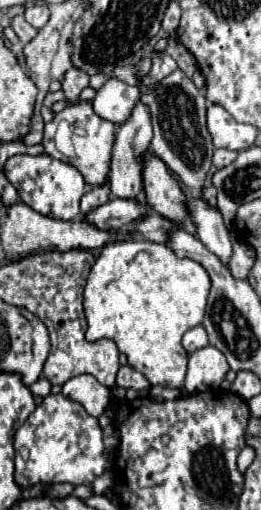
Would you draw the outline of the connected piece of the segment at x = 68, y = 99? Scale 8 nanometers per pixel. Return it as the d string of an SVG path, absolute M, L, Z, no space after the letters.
M69 69L65 79L63 79L63 93L65 93L65 103L67 105L77 105L81 99L79 99L79 93L89 85L89 77L79 71L79 69Z

